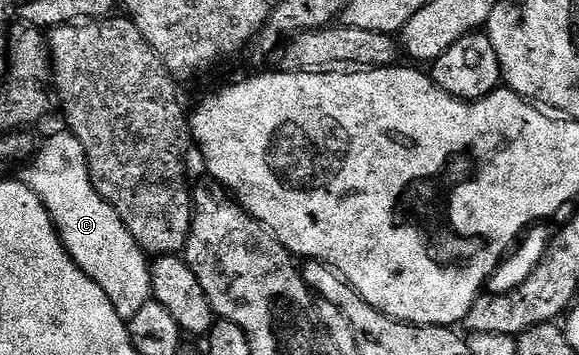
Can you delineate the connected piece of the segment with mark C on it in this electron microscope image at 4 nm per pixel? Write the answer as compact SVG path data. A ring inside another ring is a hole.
M69 133L54 135L47 143L43 142L39 146L34 158L28 164L28 170L30 172L24 176L24 182L32 189L32 193L36 193L36 197L40 197L40 201L48 209L66 252L74 258L76 265L85 275L92 277L92 281L96 281L96 285L100 285L100 289L108 293L108 301L112 301L116 313L120 313L122 319L129 321L132 317L136 317L136 313L140 313L140 309L144 309L144 305L152 299L151 264L138 247L132 233L128 233L124 221L120 221L120 217L112 209L112 205L105 203L100 193L96 193L88 173L84 145L80 145L80 141L76 141L76 137Z

